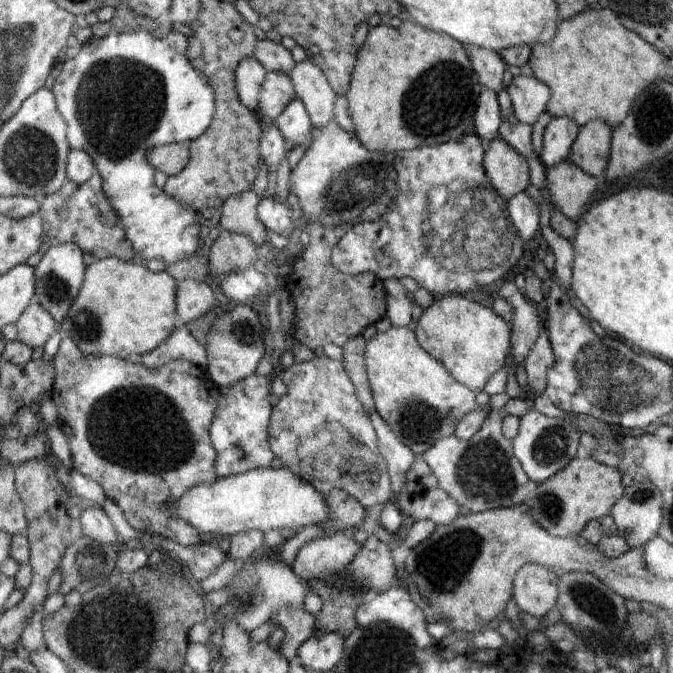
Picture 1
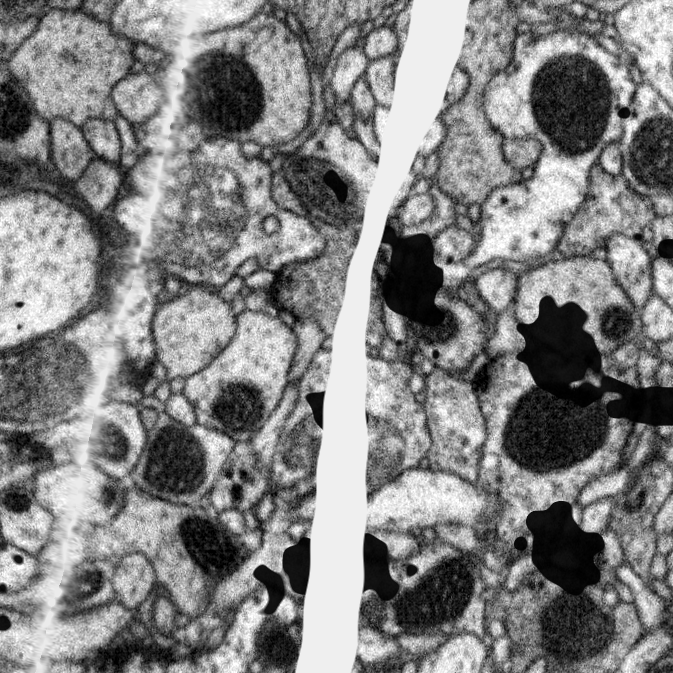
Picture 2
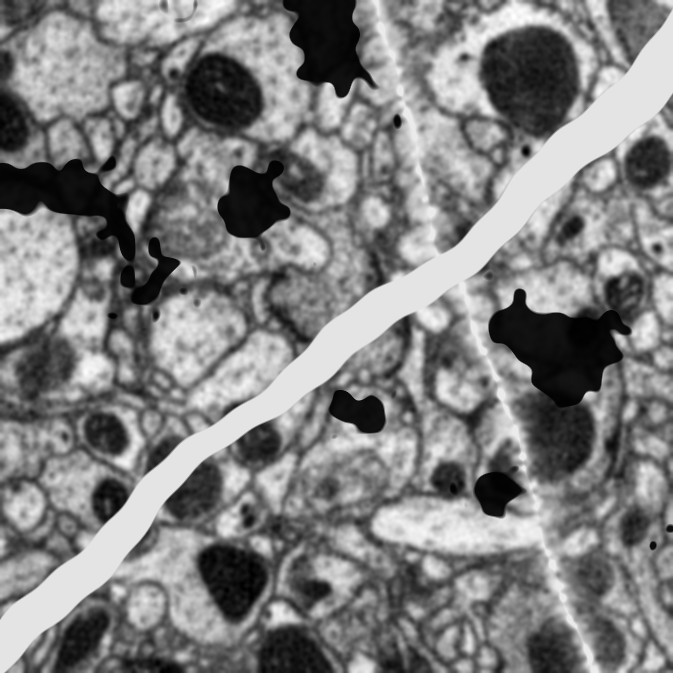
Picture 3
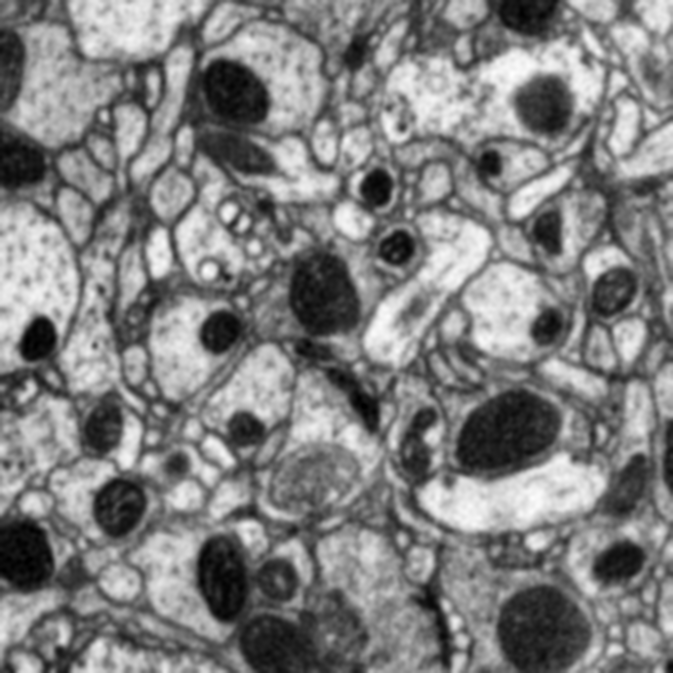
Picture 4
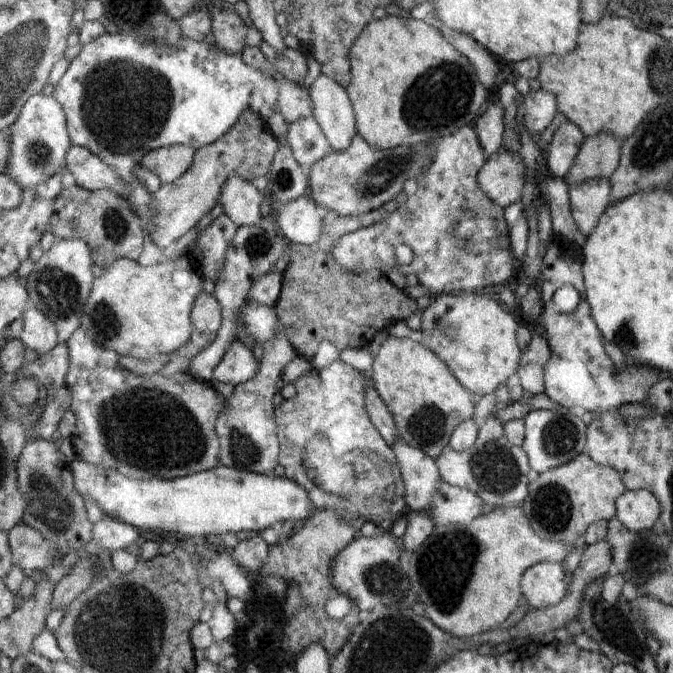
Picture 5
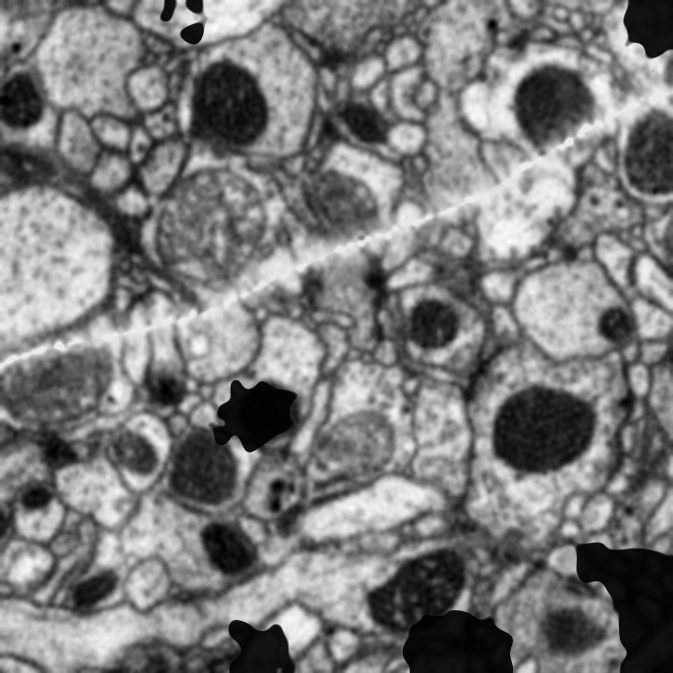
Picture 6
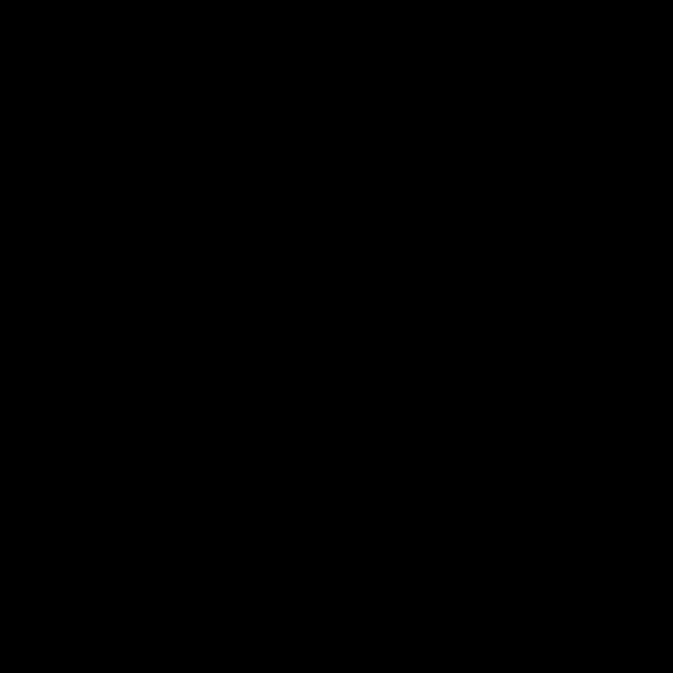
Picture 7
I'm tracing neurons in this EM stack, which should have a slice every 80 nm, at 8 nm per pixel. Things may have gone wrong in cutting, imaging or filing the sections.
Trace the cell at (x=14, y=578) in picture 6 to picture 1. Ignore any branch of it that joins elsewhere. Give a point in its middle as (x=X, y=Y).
(x=664, y=561)

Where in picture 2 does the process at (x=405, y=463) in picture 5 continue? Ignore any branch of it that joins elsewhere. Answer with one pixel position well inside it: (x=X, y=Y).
(x=265, y=442)

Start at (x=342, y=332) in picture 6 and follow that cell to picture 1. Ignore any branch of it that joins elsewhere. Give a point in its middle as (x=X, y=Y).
(x=353, y=350)

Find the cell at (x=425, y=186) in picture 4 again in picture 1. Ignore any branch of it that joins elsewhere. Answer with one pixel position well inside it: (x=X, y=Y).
(x=238, y=216)

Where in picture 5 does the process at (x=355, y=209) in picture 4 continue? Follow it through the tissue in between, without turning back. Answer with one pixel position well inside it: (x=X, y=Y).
(x=298, y=222)

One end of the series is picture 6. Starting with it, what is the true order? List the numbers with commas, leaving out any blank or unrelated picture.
6, 2, 1, 3, 5, 4

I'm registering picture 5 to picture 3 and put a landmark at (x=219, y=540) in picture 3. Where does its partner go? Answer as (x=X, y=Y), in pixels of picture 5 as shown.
(x=462, y=524)

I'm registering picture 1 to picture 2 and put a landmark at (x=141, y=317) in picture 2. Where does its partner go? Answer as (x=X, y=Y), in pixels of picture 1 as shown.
(x=514, y=327)

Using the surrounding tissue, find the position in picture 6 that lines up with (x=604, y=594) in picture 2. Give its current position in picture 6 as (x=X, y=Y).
(x=600, y=597)

